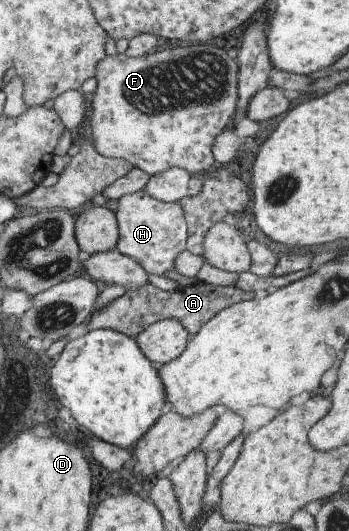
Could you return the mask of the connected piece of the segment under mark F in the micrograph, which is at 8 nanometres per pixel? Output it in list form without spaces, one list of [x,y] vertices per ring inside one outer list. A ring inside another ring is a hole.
[[[195,44],[195,46],[183,46],[183,48],[165,48],[165,50],[157,50],[153,54],[143,54],[143,56],[138,57],[127,56],[124,52],[105,55],[95,67],[94,78],[96,87],[93,97],[89,98],[90,108],[82,128],[94,149],[100,155],[111,157],[112,159],[123,159],[132,167],[137,167],[149,175],[154,175],[173,167],[181,167],[193,176],[203,176],[207,168],[213,164],[214,158],[211,155],[212,142],[224,129],[224,126],[229,124],[238,99],[236,61],[231,59],[225,53],[225,50],[219,50],[219,48],[207,46],[207,44]]]

